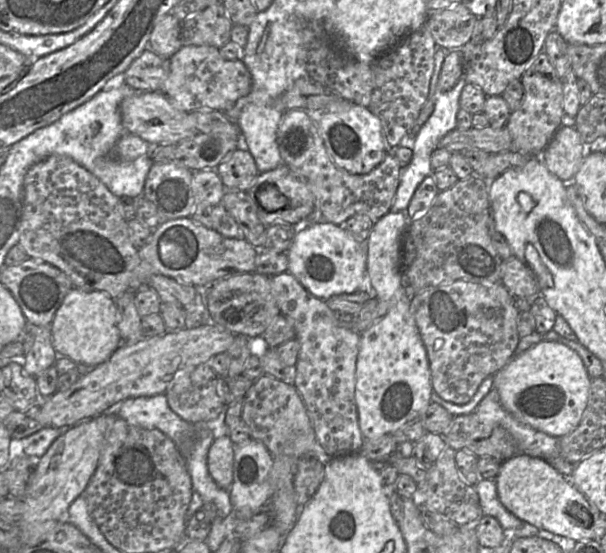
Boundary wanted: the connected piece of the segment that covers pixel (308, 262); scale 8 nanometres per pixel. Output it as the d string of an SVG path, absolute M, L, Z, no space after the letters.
M319 221L296 231L287 250L287 271L313 296L327 300L333 295L360 290L366 274L367 253L362 244L344 227Z

